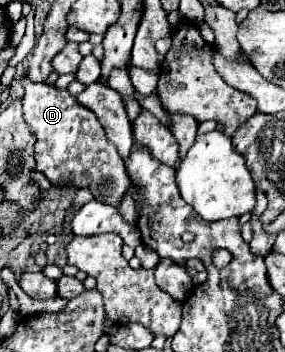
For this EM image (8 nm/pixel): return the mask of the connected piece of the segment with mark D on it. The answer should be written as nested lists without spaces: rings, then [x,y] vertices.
[[[24,79],[22,85],[26,89],[22,99],[24,119],[36,135],[36,169],[56,187],[82,189],[94,185],[94,189],[90,189],[94,199],[118,209],[124,191],[130,187],[130,177],[116,147],[108,143],[106,131],[96,115],[78,105],[66,89],[56,89],[46,83],[30,83],[28,79]]]

